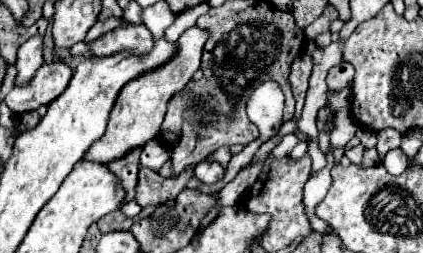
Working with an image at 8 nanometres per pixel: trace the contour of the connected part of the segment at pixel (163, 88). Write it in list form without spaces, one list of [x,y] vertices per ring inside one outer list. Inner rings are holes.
[[[199,27],[187,29],[179,37],[179,53],[175,55],[175,59],[171,59],[169,63],[157,67],[155,71],[149,71],[149,73],[133,79],[131,83],[127,83],[121,89],[121,93],[113,105],[105,135],[89,147],[89,151],[83,155],[83,159],[89,159],[91,163],[109,165],[113,159],[119,159],[121,155],[133,151],[133,147],[143,147],[147,141],[155,139],[161,131],[161,123],[163,123],[169,99],[177,91],[181,91],[193,79],[193,73],[199,69],[201,51],[203,51],[205,41],[207,41],[207,31],[203,31]]]

